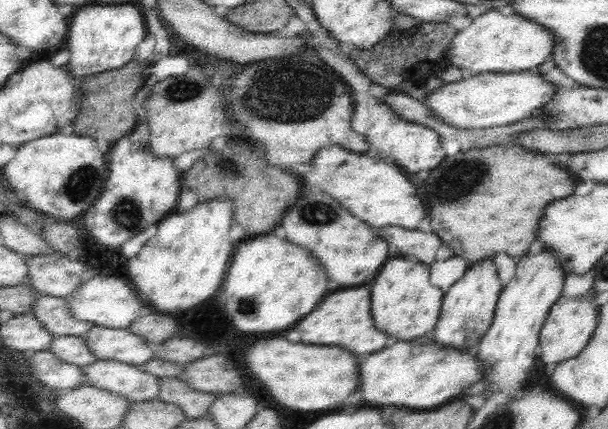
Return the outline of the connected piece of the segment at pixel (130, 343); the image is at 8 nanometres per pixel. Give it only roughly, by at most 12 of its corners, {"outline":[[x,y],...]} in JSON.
{"outline":[[92,327],[82,339],[96,361],[142,367],[154,347],[128,329]]}

